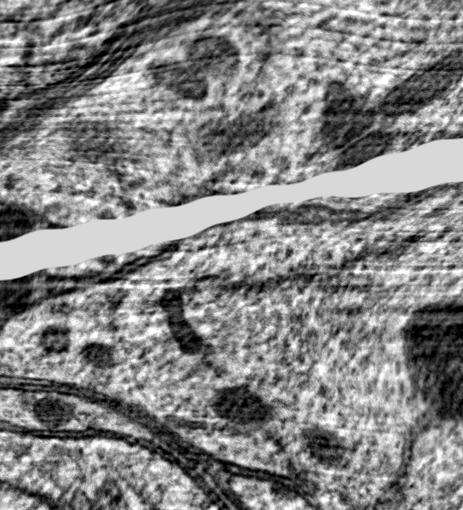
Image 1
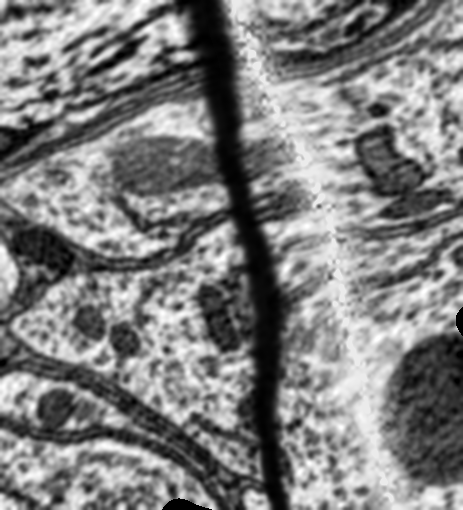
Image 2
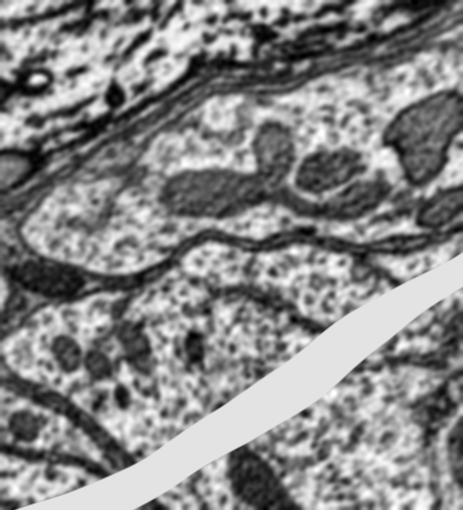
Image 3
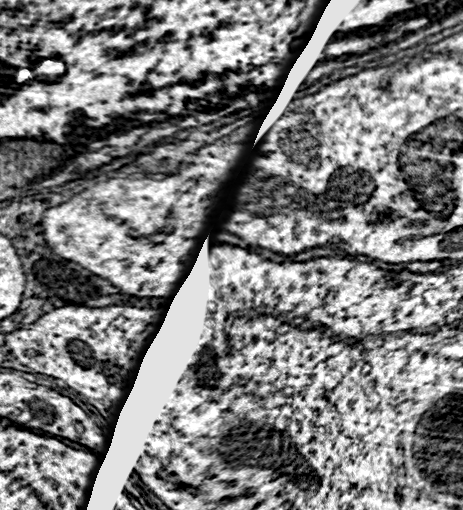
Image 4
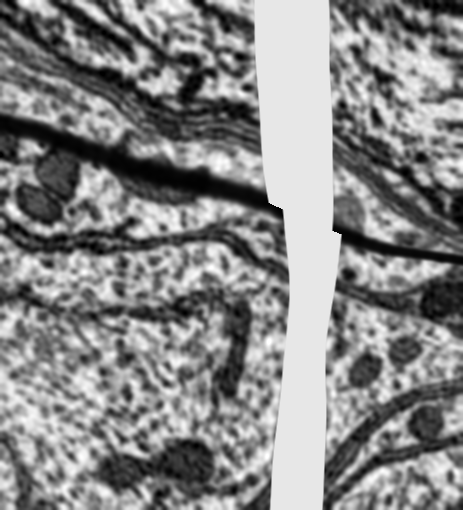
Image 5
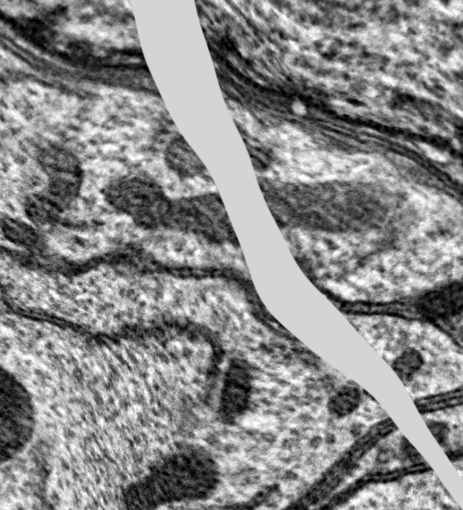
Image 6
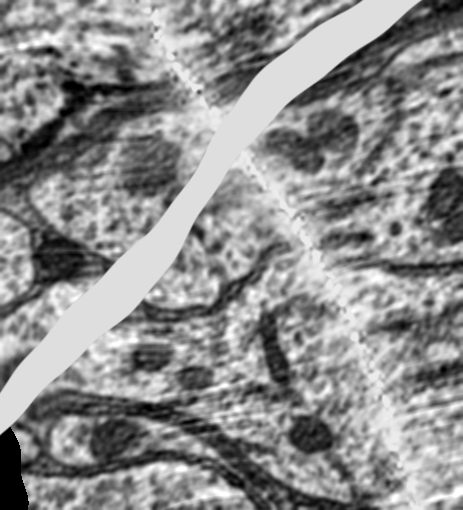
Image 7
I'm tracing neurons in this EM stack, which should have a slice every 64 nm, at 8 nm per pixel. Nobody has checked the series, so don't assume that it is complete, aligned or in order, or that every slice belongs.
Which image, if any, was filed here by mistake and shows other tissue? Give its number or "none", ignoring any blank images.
none

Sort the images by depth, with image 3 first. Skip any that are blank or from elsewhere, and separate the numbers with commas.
3, 4, 6, 2, 5, 1, 7

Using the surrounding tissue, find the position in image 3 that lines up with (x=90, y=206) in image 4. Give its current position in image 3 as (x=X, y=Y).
(x=47, y=210)

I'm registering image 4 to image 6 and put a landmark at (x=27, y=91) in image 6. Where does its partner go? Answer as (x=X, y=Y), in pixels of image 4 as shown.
(x=443, y=72)

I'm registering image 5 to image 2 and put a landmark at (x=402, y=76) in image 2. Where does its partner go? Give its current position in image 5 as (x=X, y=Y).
(x=27, y=107)

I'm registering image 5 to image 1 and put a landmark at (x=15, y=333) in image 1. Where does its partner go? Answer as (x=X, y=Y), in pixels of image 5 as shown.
(x=442, y=339)

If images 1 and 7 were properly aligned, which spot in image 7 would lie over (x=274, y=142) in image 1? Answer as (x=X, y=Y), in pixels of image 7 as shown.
(x=385, y=209)

